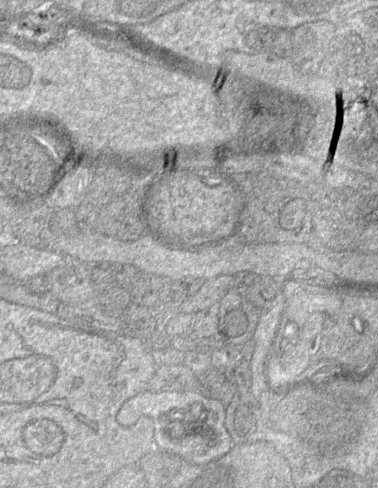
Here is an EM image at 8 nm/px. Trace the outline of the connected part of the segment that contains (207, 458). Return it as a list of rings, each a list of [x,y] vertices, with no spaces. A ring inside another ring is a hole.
[[[163,419],[160,421],[155,421],[154,447],[158,450],[171,452],[178,455],[179,457],[181,457],[184,463],[191,463],[200,466],[206,466],[212,462],[217,462],[217,460],[224,456],[222,455],[223,449],[218,449],[217,443],[215,443],[215,445],[213,442],[210,443],[209,440],[202,433],[195,433],[195,436],[191,438],[189,438],[189,435],[187,434],[189,434],[189,432],[185,433],[183,436],[174,437],[172,430],[171,436],[169,420]]]

